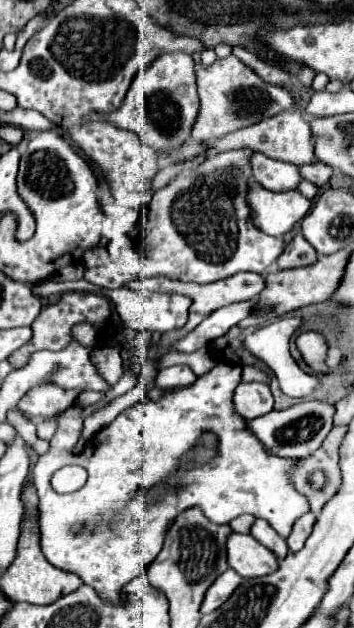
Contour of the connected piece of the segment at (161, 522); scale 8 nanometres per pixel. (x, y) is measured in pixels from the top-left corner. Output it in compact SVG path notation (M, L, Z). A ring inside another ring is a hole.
M215 365L209 373L197 377L197 381L189 387L181 387L181 389L173 389L169 393L163 395L163 399L159 401L143 401L135 407L129 407L125 411L121 411L107 427L103 427L101 431L97 431L85 445L85 449L77 455L69 453L69 439L67 441L55 441L55 435L51 439L51 449L39 457L37 465L33 467L33 479L35 479L35 489L39 495L39 533L41 533L41 549L43 555L47 557L49 563L53 563L59 569L77 573L89 587L93 587L97 591L97 595L105 601L111 601L111 605L119 605L123 601L123 587L135 579L137 575L145 573L147 567L151 565L151 559L155 559L155 555L161 551L163 547L163 539L165 539L165 531L167 531L167 523L171 523L171 519L175 515L179 515L179 511L183 511L183 507L191 507L191 505L199 505L203 507L203 513L213 521L213 523L229 523L231 519L249 513L253 517L259 519L267 519L271 523L271 527L275 531L279 531L279 535L289 535L291 533L291 523L295 519L299 519L301 515L305 515L309 511L309 501L305 495L301 495L291 481L291 471L297 467L299 459L289 459L289 457L279 457L279 455L271 455L267 453L265 445L249 431L247 421L235 413L235 405L233 405L233 391L241 381L241 367L239 365ZM65 465L81 465L87 471L87 483L75 491L75 493L55 493L51 487L51 477L57 469L65 467Z

